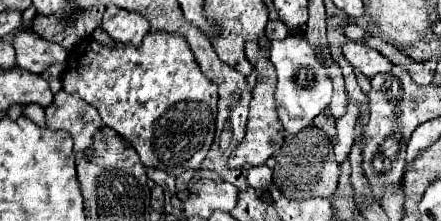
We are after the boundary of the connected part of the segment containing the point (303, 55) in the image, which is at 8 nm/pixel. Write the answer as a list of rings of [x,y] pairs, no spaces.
[[[289,36],[285,40],[271,42],[271,64],[277,70],[277,88],[275,88],[275,104],[279,120],[287,134],[297,134],[299,130],[307,128],[317,114],[321,114],[333,96],[331,78],[325,66],[319,64],[315,50],[309,46],[305,38]]]

